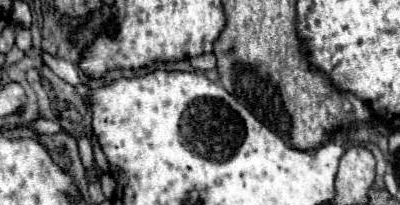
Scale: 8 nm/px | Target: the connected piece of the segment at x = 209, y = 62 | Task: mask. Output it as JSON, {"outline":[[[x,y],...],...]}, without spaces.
{"outline":[[[205,53],[205,55],[199,55],[199,57],[191,57],[189,63],[197,71],[209,71],[209,69],[215,69],[215,55],[213,53]]]}

